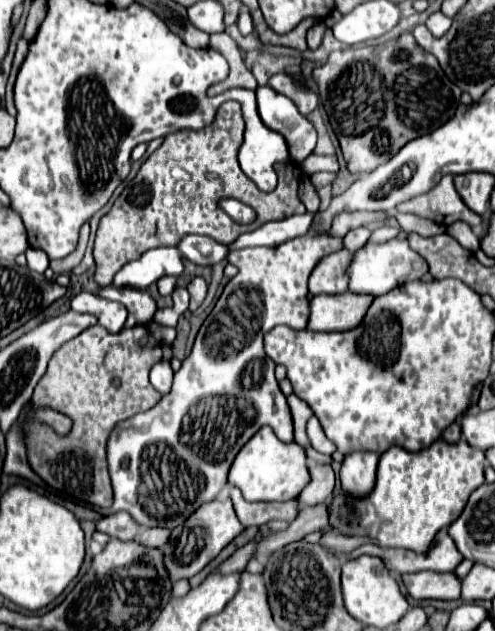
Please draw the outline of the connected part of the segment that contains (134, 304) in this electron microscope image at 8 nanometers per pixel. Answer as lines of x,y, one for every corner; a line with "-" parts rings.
106,287
106,289
100,291
100,297
116,299
116,301
124,303
126,309
128,309
128,313
136,317
136,325
146,323
146,321
152,319
154,313
156,313
156,303
154,303
154,299
152,299
146,291
140,291
140,289

